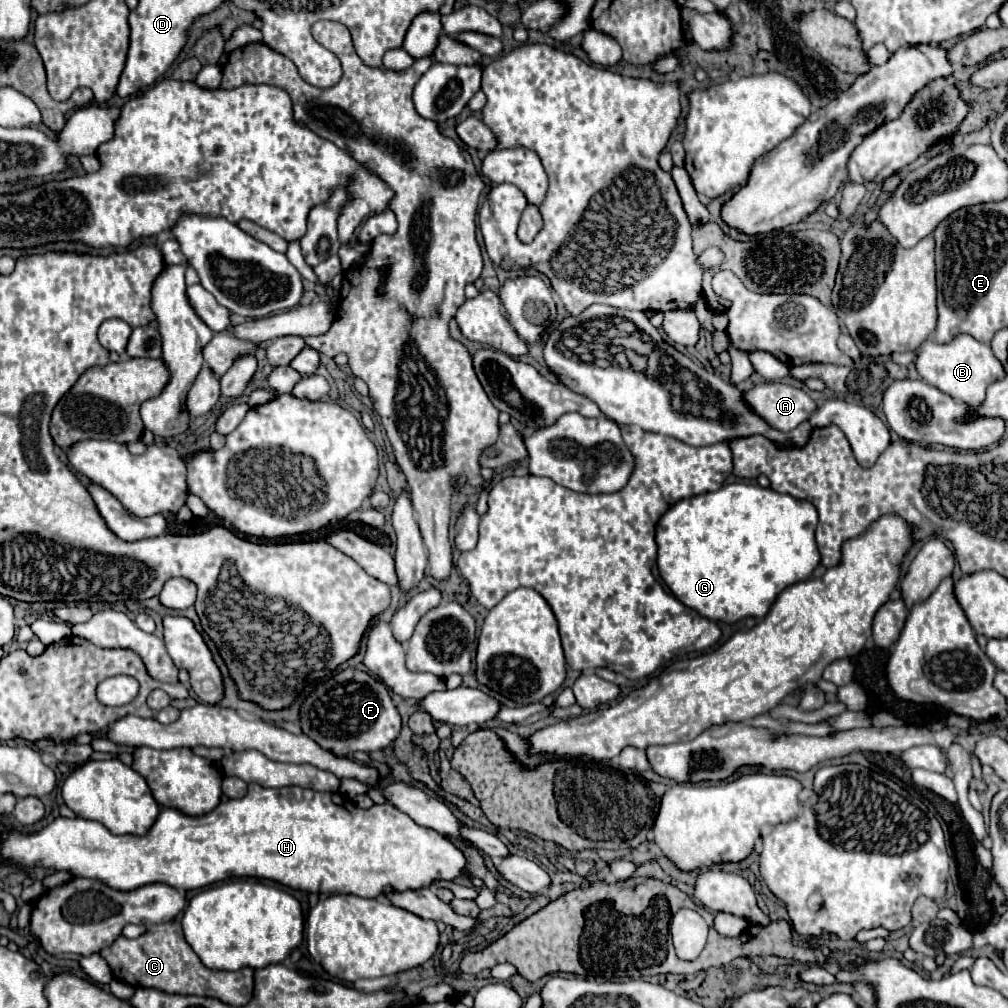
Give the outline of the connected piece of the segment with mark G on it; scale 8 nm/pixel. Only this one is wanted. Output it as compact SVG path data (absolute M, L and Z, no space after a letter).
M727 484L715 492L679 500L661 516L657 524L659 574L685 606L705 618L737 622L747 616L765 616L783 588L807 580L819 566L815 526L817 510L807 500L797 500L757 484Z

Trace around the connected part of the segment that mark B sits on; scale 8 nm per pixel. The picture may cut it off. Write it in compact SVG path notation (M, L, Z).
M957 334L949 344L937 344L931 338L923 340L921 346L917 348L915 368L925 382L929 382L931 386L939 388L941 392L949 394L951 398L961 400L973 408L975 408L975 404L983 402L987 386L1005 376L1005 370L1003 370L1001 362L995 358L991 346L975 340L969 334Z

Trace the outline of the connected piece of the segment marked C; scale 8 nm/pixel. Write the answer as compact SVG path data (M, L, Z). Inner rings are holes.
M177 920L149 926L143 936L133 940L121 934L111 946L103 948L99 954L107 960L113 978L133 988L157 988L169 994L211 996L231 1006L243 1006L253 996L253 968L229 972L229 970L211 970L203 966L199 956L187 944L181 924Z

